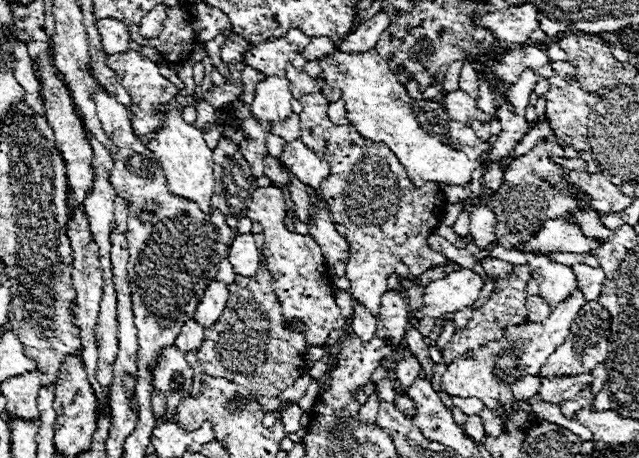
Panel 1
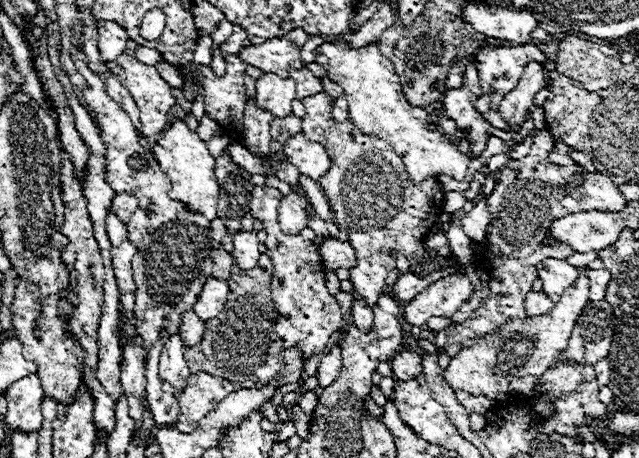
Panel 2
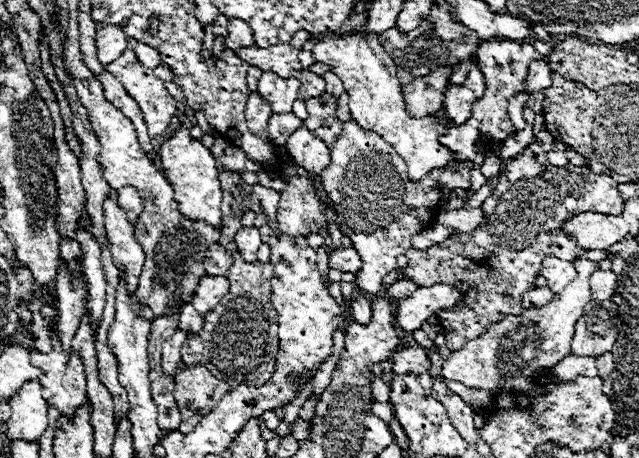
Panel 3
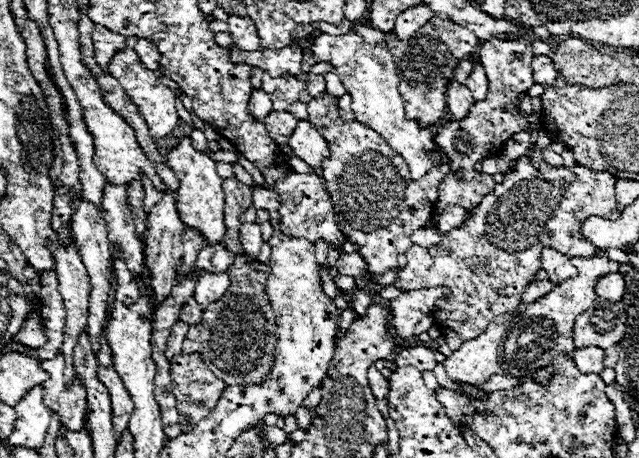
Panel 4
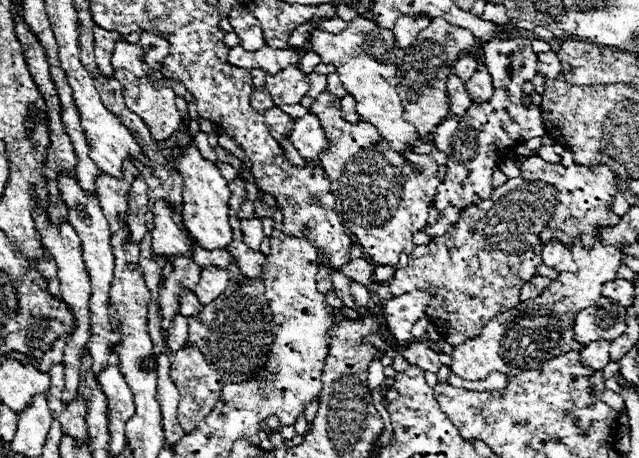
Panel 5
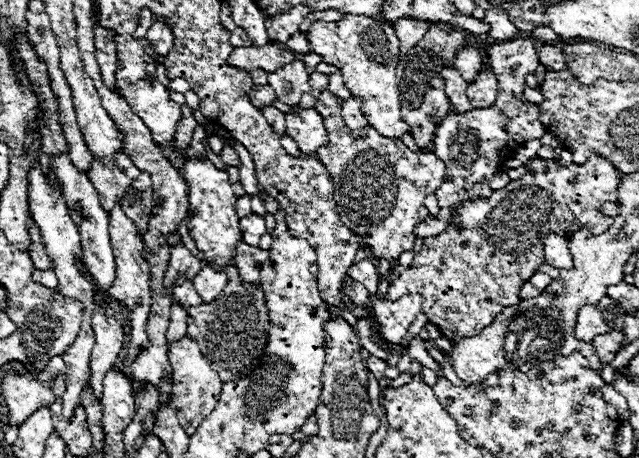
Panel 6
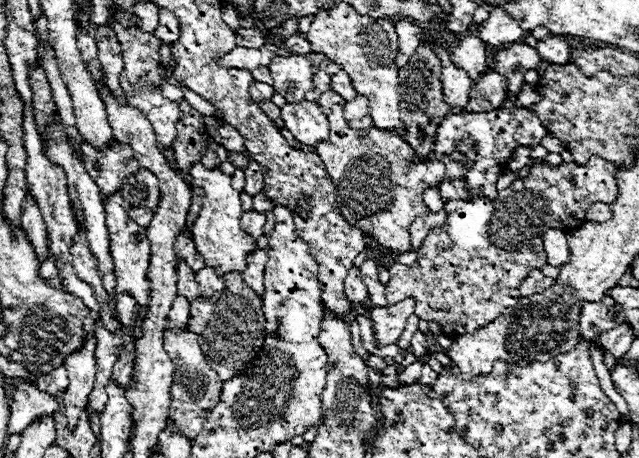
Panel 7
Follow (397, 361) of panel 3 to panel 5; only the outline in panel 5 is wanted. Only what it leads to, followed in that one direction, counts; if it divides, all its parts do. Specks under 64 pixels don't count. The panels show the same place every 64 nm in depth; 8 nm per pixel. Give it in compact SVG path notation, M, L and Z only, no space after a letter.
M412 342L412 344L402 352L402 356L404 356L410 364L414 364L414 366L418 366L418 368L422 368L422 370L438 372L440 366L442 366L442 362L438 360L438 354L436 354L434 350L430 350L430 348L428 348L426 344L422 344L422 342Z

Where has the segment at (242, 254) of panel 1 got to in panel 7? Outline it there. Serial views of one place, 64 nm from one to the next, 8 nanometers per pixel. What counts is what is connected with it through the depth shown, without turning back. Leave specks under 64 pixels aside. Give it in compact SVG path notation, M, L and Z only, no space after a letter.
M250 210L250 212L242 214L242 224L244 224L244 232L248 232L254 238L260 238L264 234L266 216L260 214L260 212L256 212L256 210Z

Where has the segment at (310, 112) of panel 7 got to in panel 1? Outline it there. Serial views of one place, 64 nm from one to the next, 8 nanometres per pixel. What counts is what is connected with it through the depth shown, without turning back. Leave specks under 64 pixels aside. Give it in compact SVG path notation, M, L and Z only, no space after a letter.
M300 138L292 140L284 146L280 160L286 168L292 170L292 174L300 182L312 186L314 190L318 190L320 182L330 174L328 162L324 158L320 158L316 152L312 152Z

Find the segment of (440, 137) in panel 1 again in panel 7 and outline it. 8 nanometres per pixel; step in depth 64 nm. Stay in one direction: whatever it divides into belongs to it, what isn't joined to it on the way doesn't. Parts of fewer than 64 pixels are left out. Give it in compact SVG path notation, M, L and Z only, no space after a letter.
M338 2L330 8L320 8L314 14L312 20L312 28L306 32L306 40L312 46L312 52L324 52L326 58L336 60L336 64L342 66L342 70L350 76L354 88L358 94L368 96L370 102L370 112L372 112L372 120L374 126L380 130L394 130L394 128L402 128L402 120L400 120L400 96L398 96L398 66L396 66L396 54L398 54L398 36L394 30L394 22L390 18L372 18L372 16L362 16L358 14L350 4L346 2Z

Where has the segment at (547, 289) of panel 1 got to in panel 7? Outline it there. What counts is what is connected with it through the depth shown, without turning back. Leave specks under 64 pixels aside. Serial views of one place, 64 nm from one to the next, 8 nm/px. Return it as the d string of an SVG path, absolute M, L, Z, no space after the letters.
M548 228L544 232L544 250L548 256L548 264L552 266L564 266L570 258L570 248L566 242L566 234L558 228Z

